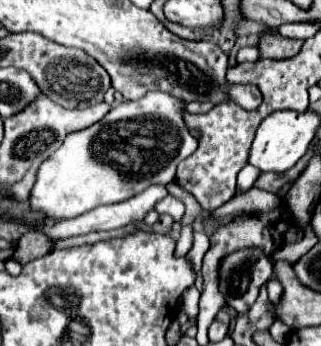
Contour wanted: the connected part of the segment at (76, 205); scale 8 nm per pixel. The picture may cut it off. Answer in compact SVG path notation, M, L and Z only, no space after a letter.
M147 92L139 100L123 102L111 108L111 112L97 124L79 132L71 132L65 138L61 148L57 148L37 170L37 180L29 196L31 212L39 212L43 220L61 222L77 218L97 206L129 200L153 184L167 186L175 178L177 164L191 156L195 148L197 140L183 124L183 100L167 92Z

